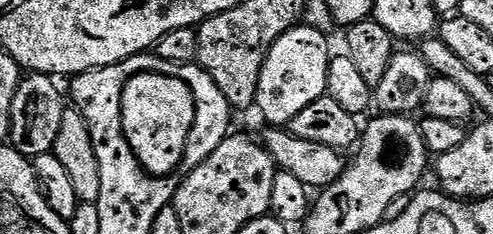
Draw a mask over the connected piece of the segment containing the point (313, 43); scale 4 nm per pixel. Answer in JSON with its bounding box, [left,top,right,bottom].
[255,26,330,126]

